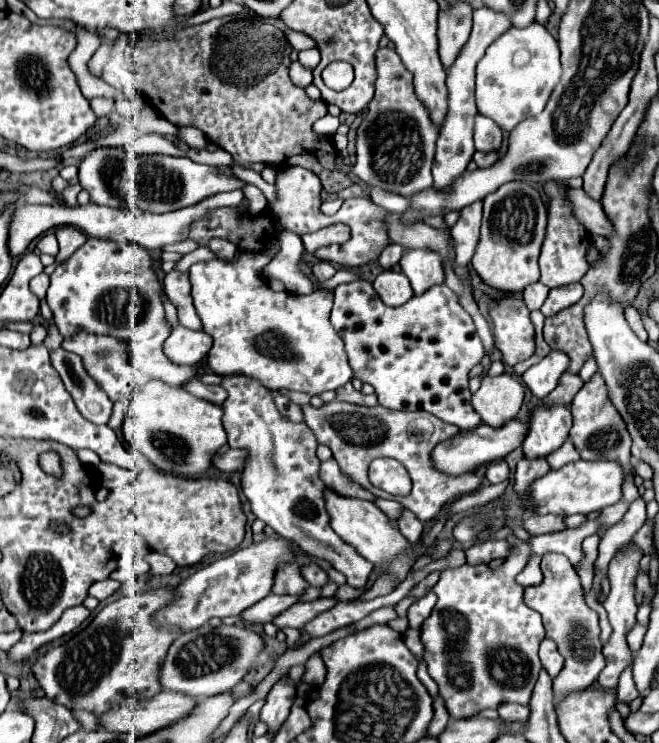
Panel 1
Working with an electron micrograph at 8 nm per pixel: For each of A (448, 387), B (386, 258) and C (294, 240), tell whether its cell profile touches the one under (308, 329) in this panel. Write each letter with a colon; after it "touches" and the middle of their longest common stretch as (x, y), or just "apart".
A: touches (339, 335)
B: apart
C: touches (298, 293)

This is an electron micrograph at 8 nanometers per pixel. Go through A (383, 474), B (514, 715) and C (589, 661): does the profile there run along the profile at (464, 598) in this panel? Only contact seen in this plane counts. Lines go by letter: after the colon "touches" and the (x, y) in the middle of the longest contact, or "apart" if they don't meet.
A: apart
B: touches (512, 703)
C: touches (535, 611)

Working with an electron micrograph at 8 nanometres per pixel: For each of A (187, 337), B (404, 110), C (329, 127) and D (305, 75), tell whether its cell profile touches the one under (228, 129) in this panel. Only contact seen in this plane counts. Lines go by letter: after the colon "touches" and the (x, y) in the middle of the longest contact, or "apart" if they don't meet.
A: apart
B: touches (343, 171)
C: touches (316, 131)
D: touches (291, 78)

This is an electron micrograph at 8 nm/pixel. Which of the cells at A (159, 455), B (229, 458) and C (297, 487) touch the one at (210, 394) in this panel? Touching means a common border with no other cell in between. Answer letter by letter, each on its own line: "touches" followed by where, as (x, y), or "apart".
A: touches (202, 398)
B: apart
C: touches (227, 394)

